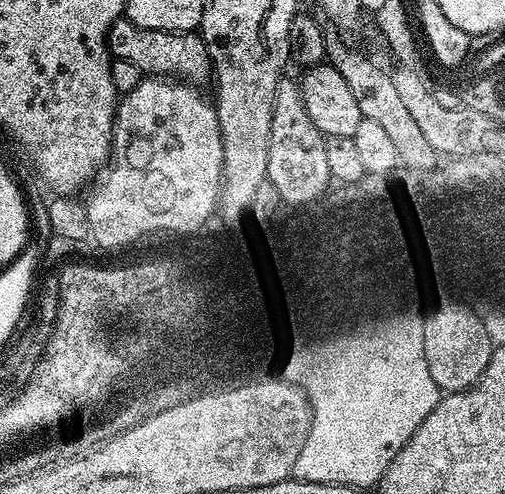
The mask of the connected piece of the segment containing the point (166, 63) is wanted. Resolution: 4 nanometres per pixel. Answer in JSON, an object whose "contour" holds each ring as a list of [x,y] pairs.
{"contour":[[[122,17],[115,21],[115,25],[111,25],[107,42],[113,59],[131,61],[131,65],[138,67],[146,76],[168,77],[190,85],[201,85],[205,78],[210,78],[209,46],[201,39],[200,34],[191,31],[143,29]]]}

